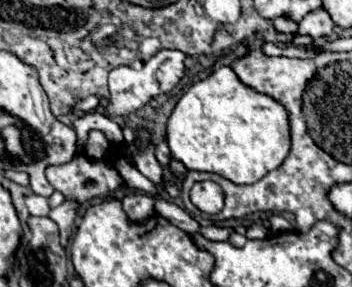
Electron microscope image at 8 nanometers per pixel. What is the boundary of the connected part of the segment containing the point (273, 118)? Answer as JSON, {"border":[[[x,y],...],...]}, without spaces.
{"border":[[[220,67],[208,79],[194,83],[182,95],[168,119],[168,145],[172,157],[182,161],[190,171],[210,171],[238,185],[250,185],[262,179],[268,171],[276,169],[286,159],[290,151],[288,113],[284,105],[280,105],[272,97],[248,89],[230,67]]]}

